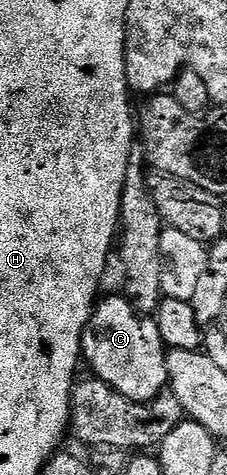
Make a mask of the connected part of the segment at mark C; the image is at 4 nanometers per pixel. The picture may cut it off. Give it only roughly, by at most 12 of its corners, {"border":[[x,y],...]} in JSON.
{"border":[[124,294],[94,306],[81,338],[92,374],[149,405],[169,387],[156,318]]}

